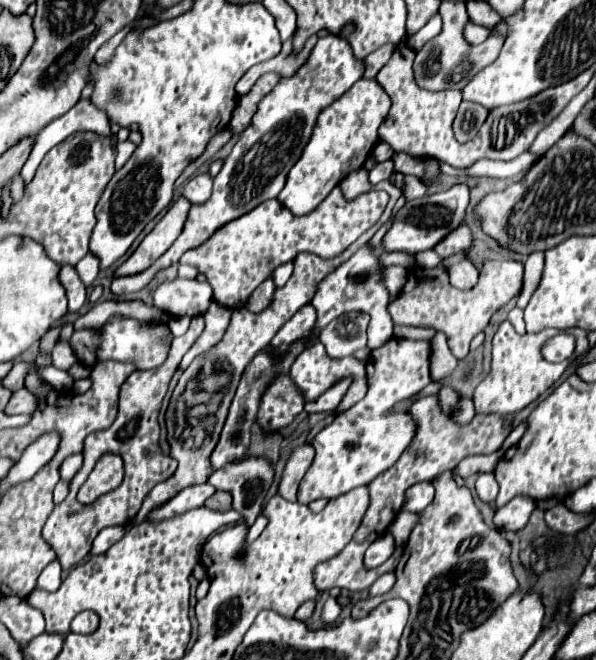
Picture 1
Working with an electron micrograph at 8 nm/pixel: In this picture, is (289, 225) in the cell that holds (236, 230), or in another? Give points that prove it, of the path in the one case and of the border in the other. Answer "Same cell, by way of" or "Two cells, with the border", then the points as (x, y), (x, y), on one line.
Same cell, by way of (270, 215)

